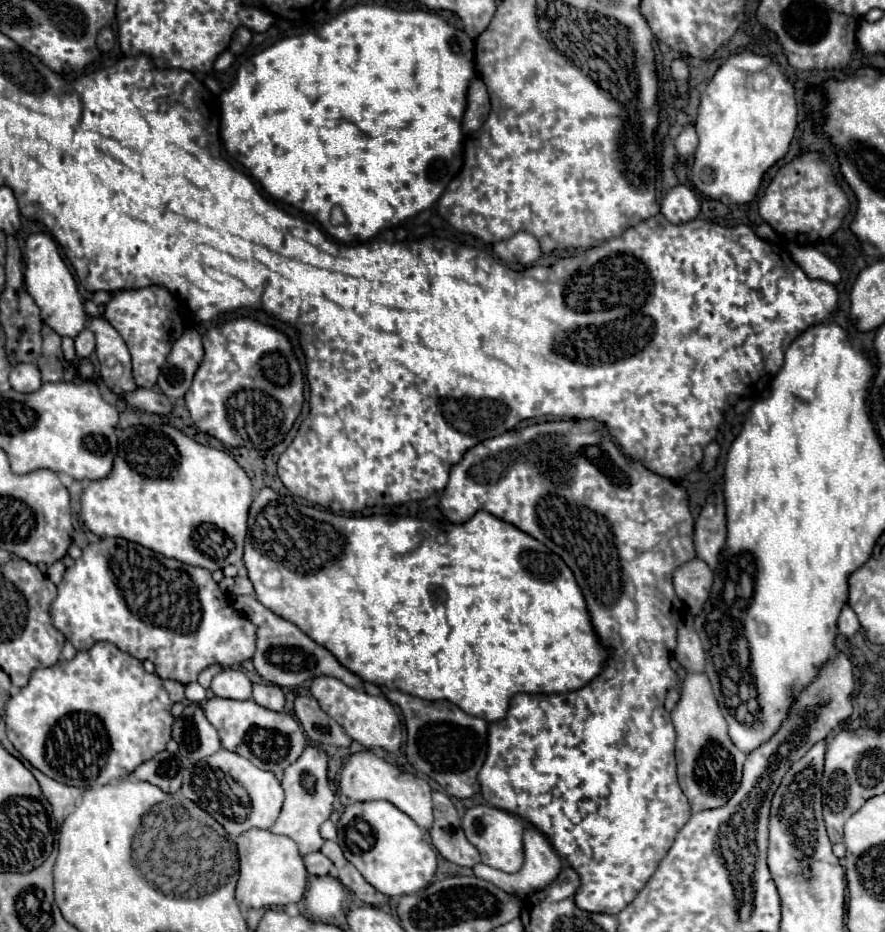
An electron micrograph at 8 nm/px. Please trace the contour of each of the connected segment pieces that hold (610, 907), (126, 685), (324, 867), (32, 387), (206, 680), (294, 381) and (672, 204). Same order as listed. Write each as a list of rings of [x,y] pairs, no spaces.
[[[565,419],[565,421],[549,421],[549,423],[529,425],[529,427],[533,427],[533,429],[527,429],[527,427],[513,429],[503,435],[485,439],[485,441],[477,443],[475,447],[467,449],[465,455],[461,457],[461,461],[455,463],[449,471],[449,483],[439,499],[439,509],[447,517],[447,521],[461,525],[473,517],[473,503],[477,503],[483,511],[487,511],[499,519],[505,519],[507,523],[513,523],[515,527],[519,527],[527,535],[533,535],[537,541],[545,543],[553,553],[557,553],[573,569],[575,579],[577,579],[579,587],[583,589],[593,627],[595,627],[599,639],[603,641],[603,645],[607,645],[611,649],[611,655],[609,655],[609,661],[607,661],[603,673],[597,675],[583,689],[559,693],[559,695],[557,693],[555,695],[545,695],[545,693],[541,693],[541,695],[529,695],[529,693],[515,695],[511,699],[511,707],[509,707],[507,717],[497,723],[489,723],[489,755],[485,759],[483,769],[479,771],[479,785],[481,785],[481,795],[487,799],[489,805],[501,807],[503,811],[509,811],[513,815],[519,815],[519,817],[531,821],[541,833],[547,835],[547,839],[551,841],[555,851],[571,863],[571,867],[581,877],[581,887],[575,895],[577,907],[581,907],[585,911],[617,915],[645,887],[649,877],[655,873],[659,861],[667,855],[669,847],[673,845],[677,831],[691,817],[689,803],[687,803],[681,787],[675,785],[675,781],[677,781],[675,755],[673,755],[675,731],[673,731],[673,723],[669,719],[669,711],[665,711],[665,707],[663,707],[663,701],[665,701],[667,689],[679,685],[677,673],[669,667],[669,655],[673,653],[673,649],[677,645],[677,641],[675,641],[677,626],[683,618],[685,606],[674,591],[671,577],[673,577],[673,571],[681,563],[695,557],[693,517],[689,513],[687,491],[673,485],[669,479],[665,479],[657,473],[651,473],[641,463],[625,457],[623,451],[619,449],[619,445],[613,441],[613,437],[601,425],[597,425],[597,421]]]
[[[95,643],[91,649],[87,651],[79,651],[71,661],[57,661],[57,665],[47,667],[47,669],[37,669],[31,673],[31,679],[27,683],[27,687],[23,687],[17,695],[13,695],[5,707],[5,721],[7,721],[7,737],[13,743],[13,747],[33,765],[37,767],[41,773],[49,775],[51,779],[57,779],[59,783],[65,785],[73,785],[73,787],[99,787],[109,783],[115,777],[125,777],[129,773],[135,771],[137,765],[153,759],[157,753],[161,753],[165,749],[165,745],[171,739],[171,725],[173,725],[173,715],[171,715],[171,699],[163,687],[163,681],[155,675],[155,673],[147,673],[141,665],[139,659],[135,659],[133,655],[117,649],[111,643]]]
[[[319,851],[317,853],[309,853],[303,859],[305,859],[305,867],[307,867],[309,875],[323,877],[323,875],[329,875],[329,871],[333,867],[333,863],[323,853],[319,853]]]
[[[21,363],[11,369],[9,383],[17,393],[33,393],[41,387],[41,373],[35,363]]]
[[[215,663],[215,665],[209,665],[201,675],[199,675],[199,683],[207,689],[209,685],[211,685],[211,679],[217,675],[217,673],[221,673],[225,667],[223,665],[219,665],[219,663]]]
[[[235,317],[203,333],[203,359],[193,385],[185,393],[185,405],[197,429],[217,437],[221,443],[247,449],[271,449],[283,441],[287,431],[293,427],[303,405],[303,387],[303,371],[289,337],[277,327],[259,323],[253,317]]]
[[[675,185],[661,201],[661,213],[675,225],[689,223],[699,215],[699,201],[685,185]]]

